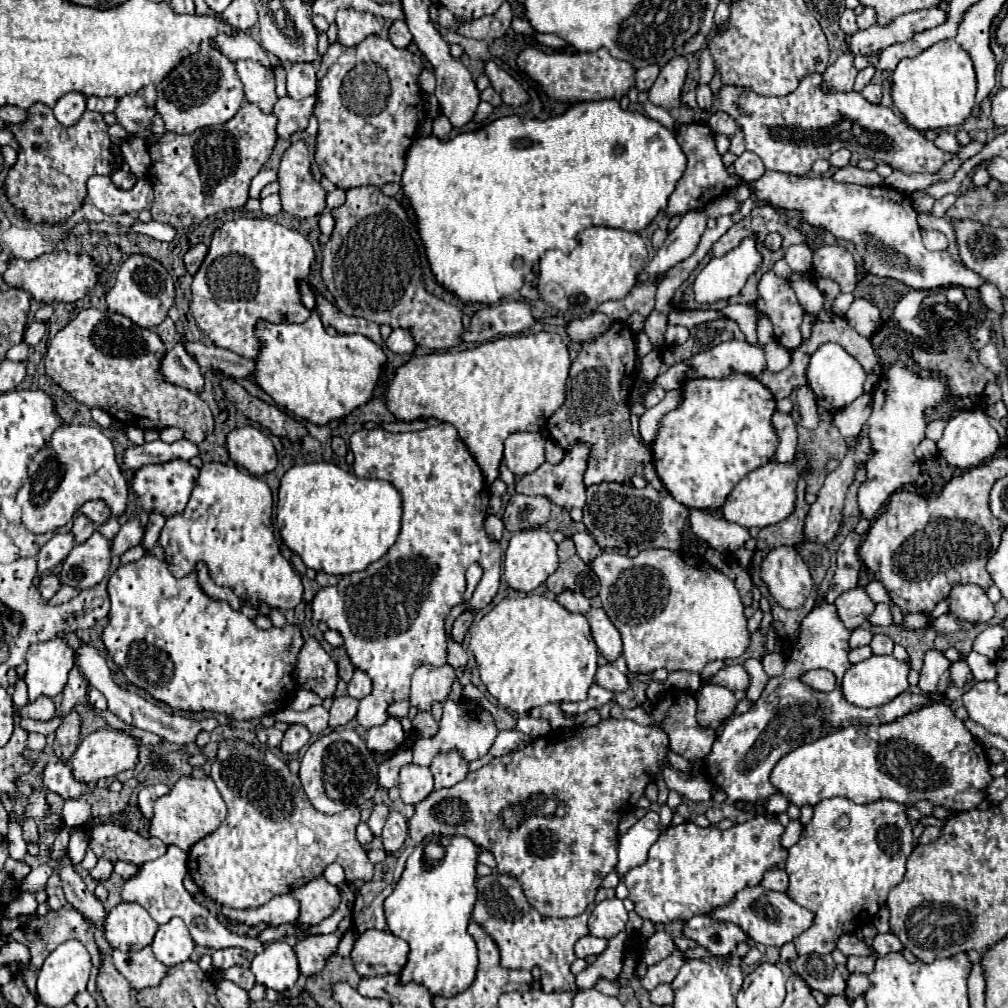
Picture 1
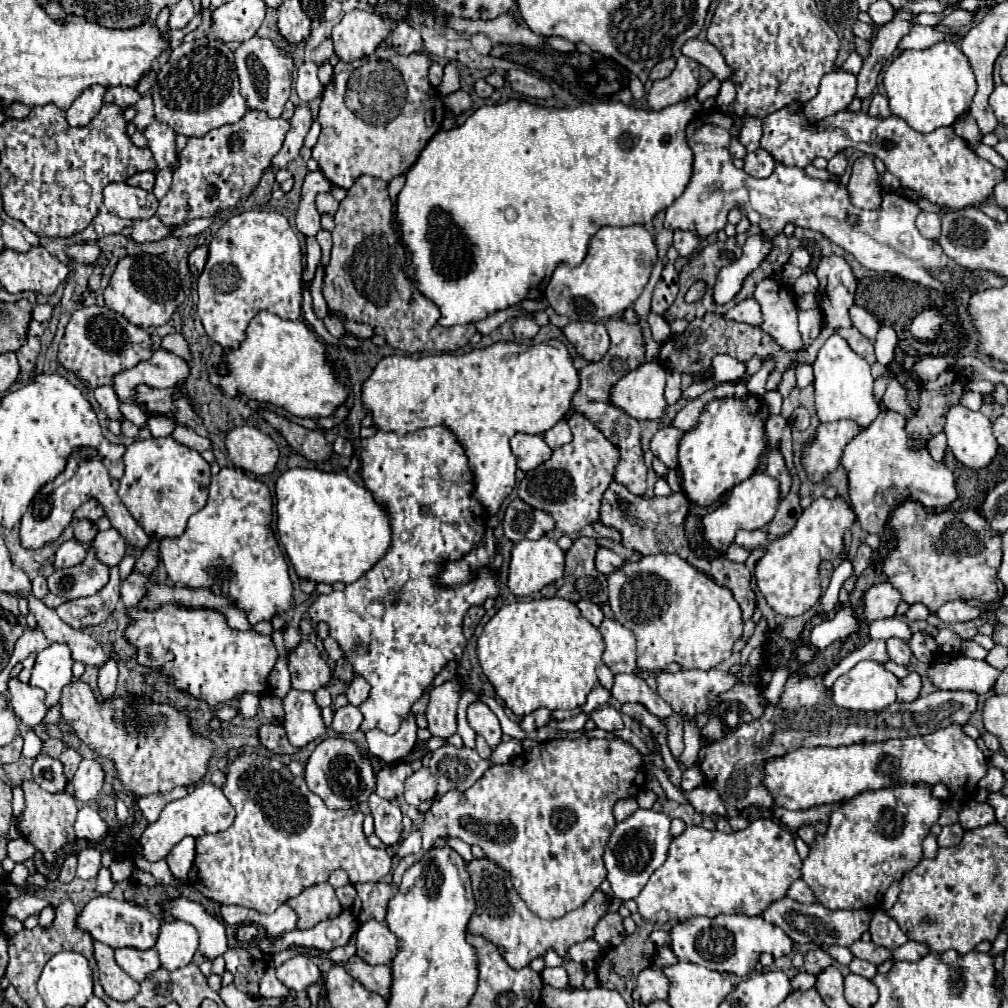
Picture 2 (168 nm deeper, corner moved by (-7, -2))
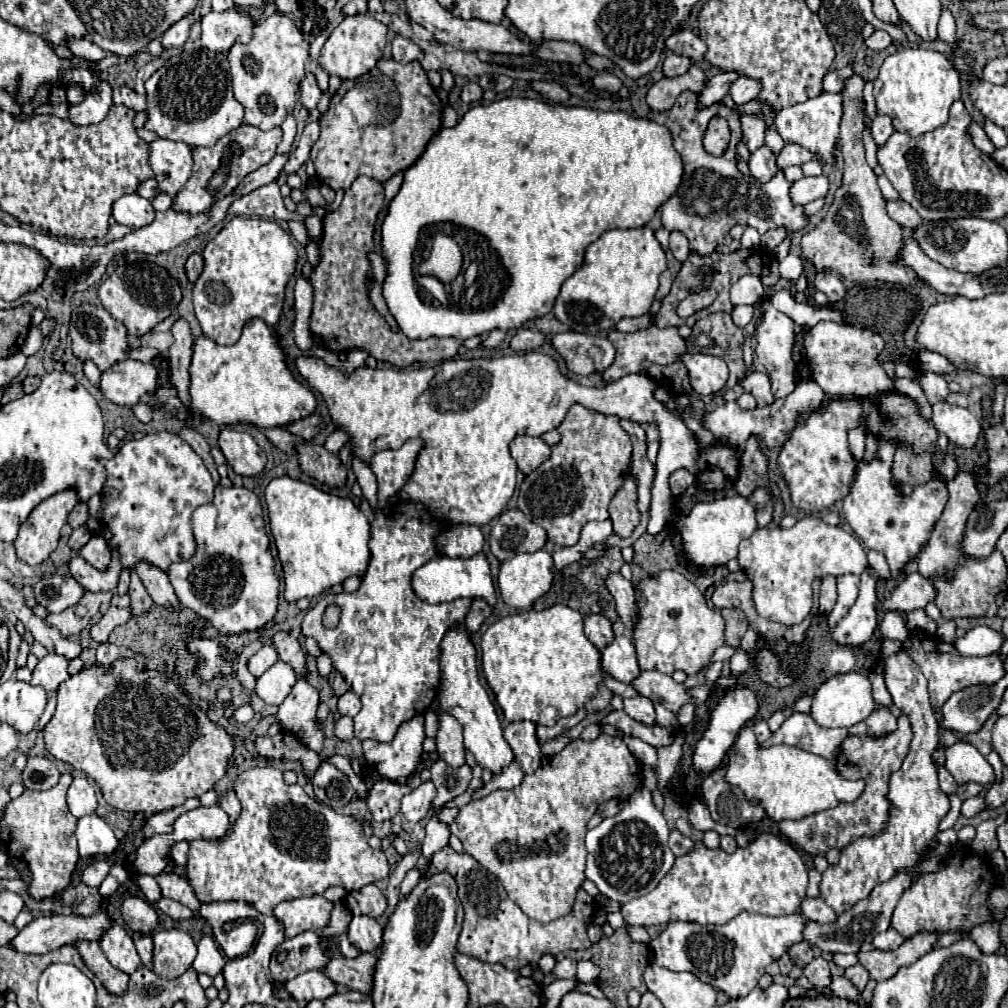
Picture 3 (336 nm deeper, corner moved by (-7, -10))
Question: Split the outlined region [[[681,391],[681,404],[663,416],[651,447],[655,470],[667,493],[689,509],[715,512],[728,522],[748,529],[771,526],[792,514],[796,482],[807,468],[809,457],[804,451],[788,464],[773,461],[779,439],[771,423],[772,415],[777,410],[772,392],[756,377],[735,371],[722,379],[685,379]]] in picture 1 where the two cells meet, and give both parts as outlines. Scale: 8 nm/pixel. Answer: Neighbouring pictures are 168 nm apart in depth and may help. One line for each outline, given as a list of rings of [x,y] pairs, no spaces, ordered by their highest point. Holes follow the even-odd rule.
[[[733,371],[722,379],[691,377],[681,385],[683,399],[675,410],[663,416],[659,432],[652,443],[655,470],[667,493],[689,509],[709,510],[721,515],[726,498],[736,484],[752,470],[773,460],[779,439],[771,418],[776,409],[772,392],[756,377]]]
[[[804,451],[791,463],[779,464],[770,460],[764,466],[752,470],[730,492],[722,506],[720,516],[728,522],[740,524],[748,529],[753,527],[762,529],[783,521],[795,509],[796,482],[807,468],[808,459],[808,454]]]

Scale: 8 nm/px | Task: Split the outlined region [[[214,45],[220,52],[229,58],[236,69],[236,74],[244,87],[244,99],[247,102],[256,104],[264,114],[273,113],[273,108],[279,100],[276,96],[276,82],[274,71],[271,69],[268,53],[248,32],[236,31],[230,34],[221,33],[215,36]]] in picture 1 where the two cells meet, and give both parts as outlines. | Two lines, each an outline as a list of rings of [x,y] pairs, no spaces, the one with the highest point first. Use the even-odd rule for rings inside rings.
[[[233,29],[230,34],[218,34],[215,36],[214,45],[233,63],[237,60],[252,59],[271,68],[268,53],[248,32]]]
[[[252,59],[237,60],[234,67],[244,87],[245,101],[256,104],[264,114],[273,113],[274,105],[279,100],[274,71]]]

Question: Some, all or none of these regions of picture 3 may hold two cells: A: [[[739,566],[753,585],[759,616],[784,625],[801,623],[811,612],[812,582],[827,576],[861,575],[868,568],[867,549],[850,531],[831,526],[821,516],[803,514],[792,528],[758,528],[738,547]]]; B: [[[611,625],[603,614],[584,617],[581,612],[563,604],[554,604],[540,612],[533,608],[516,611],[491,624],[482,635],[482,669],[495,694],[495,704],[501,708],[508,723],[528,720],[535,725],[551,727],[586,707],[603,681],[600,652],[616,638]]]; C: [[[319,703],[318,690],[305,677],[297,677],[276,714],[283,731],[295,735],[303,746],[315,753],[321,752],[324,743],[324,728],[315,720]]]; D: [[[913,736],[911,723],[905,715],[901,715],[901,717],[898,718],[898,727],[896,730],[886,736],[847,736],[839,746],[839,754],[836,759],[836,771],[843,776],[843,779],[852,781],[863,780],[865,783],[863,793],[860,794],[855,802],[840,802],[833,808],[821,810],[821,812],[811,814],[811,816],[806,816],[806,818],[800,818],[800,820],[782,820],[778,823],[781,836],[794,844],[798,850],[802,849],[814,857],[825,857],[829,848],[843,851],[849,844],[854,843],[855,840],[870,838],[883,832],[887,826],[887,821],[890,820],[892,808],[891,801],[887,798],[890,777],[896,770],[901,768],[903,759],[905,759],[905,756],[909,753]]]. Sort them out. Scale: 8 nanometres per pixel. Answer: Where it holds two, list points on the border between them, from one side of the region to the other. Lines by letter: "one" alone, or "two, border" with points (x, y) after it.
A: one
B: two, border (584, 617), (584, 635), (600, 651)
C: one
D: one

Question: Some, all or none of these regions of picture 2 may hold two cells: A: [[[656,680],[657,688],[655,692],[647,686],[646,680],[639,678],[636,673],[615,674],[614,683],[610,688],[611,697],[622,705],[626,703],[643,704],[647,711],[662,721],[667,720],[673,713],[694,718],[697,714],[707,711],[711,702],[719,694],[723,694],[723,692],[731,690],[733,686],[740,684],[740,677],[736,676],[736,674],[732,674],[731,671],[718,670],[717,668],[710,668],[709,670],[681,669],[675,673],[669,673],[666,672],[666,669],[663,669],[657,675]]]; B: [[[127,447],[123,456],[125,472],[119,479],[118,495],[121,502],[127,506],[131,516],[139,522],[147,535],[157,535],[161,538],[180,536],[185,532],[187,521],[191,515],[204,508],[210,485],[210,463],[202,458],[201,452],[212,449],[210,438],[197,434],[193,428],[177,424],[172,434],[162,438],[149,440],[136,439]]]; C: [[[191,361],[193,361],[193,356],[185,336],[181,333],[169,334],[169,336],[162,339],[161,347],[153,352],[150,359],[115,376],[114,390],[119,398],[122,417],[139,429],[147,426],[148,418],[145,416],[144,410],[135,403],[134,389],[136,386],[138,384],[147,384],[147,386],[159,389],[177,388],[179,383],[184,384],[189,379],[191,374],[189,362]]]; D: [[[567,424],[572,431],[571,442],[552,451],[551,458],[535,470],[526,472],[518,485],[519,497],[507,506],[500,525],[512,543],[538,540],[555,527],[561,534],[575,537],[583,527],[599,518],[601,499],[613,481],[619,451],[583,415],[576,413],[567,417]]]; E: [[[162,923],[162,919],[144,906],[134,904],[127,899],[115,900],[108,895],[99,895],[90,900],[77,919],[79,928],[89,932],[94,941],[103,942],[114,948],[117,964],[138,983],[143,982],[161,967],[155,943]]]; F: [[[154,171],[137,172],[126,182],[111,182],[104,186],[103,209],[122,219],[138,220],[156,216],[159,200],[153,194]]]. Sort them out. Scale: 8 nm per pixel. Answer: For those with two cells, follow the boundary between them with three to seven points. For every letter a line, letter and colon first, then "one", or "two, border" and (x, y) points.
A: two, border (656, 692), (665, 702), (674, 712)
B: two, border (170, 437), (178, 443), (196, 449), (200, 453)
C: two, border (161, 347), (172, 351), (188, 363)
D: two, border (518, 497), (535, 508), (546, 511), (553, 518), (556, 526)
E: two, border (154, 947), (143, 950), (134, 947), (117, 947), (114, 949)
F: two, border (125, 182), (138, 186), (151, 191)

